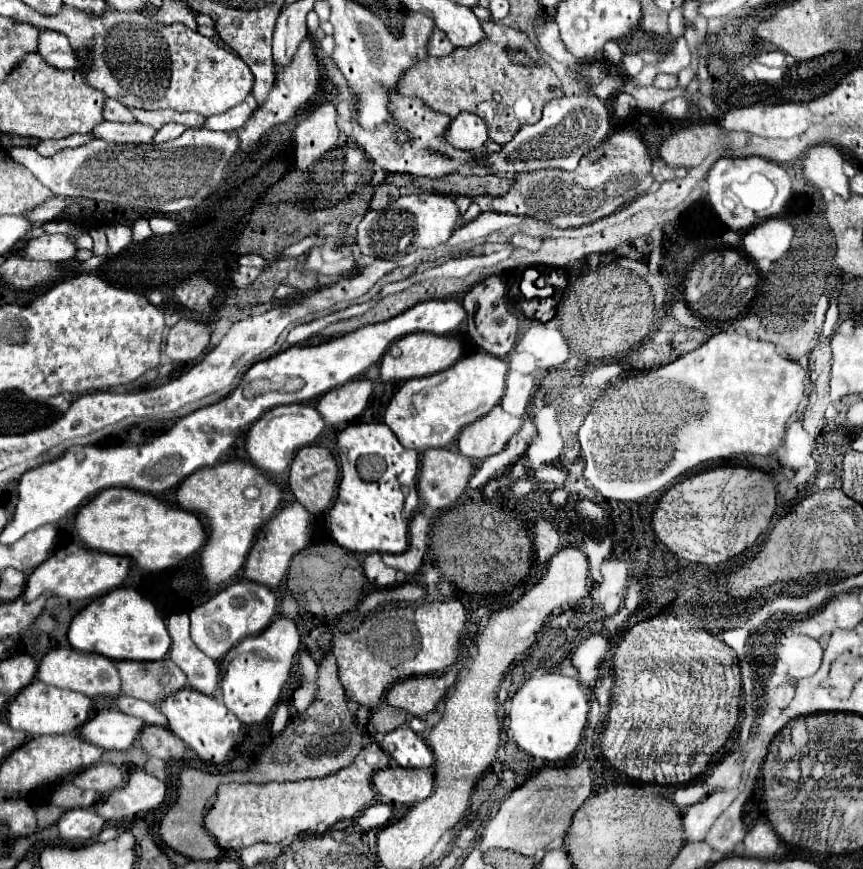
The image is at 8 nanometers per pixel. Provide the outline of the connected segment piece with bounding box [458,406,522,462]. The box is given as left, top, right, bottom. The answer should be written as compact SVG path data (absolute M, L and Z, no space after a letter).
M496 406L488 416L482 416L476 420L476 424L470 424L460 432L458 436L458 450L474 460L482 462L484 458L500 452L506 442L520 430L522 420L504 412L502 406Z

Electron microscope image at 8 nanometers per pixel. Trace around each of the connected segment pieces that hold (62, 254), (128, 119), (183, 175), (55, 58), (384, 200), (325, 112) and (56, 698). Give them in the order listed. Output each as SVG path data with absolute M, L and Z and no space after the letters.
M44 234L42 238L34 238L24 246L24 252L28 252L32 260L50 260L50 262L76 260L74 244L62 234Z
M108 98L106 104L104 104L104 120L120 122L120 124L132 124L134 116L130 114L130 110L126 106L122 106L120 102Z
M188 128L182 136L162 144L108 144L104 140L92 140L88 146L60 150L50 158L40 158L34 148L12 148L10 158L28 166L54 196L106 200L170 214L196 208L216 192L224 182L222 172L230 168L238 150L240 138L236 130L210 132Z
M44 30L40 34L38 52L44 56L44 60L48 64L54 64L60 70L66 70L66 68L80 70L80 68L86 66L84 56L78 50L72 48L70 40L64 34L54 32L54 30Z
M378 184L378 186L374 186L370 208L374 208L374 210L386 208L390 202L394 202L398 198L400 198L400 188L396 188L392 184Z
M331 102L317 105L302 122L294 128L296 164L308 168L318 156L330 150L338 140L336 107Z
M32 680L8 706L8 724L14 730L22 730L26 734L68 734L80 728L88 720L90 698L78 692L58 690L42 684L40 680Z

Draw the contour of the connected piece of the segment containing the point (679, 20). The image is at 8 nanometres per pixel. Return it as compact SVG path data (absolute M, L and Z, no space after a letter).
M676 8L670 12L670 18L668 18L668 24L670 24L670 34L674 40L678 40L684 30L686 30L686 22L684 22L684 16L682 16L682 8Z

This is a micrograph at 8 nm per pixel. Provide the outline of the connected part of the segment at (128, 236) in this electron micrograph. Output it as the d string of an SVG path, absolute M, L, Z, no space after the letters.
M122 224L108 226L106 236L108 236L108 248L110 248L108 252L110 254L120 254L132 242L132 230L128 226L122 226Z

